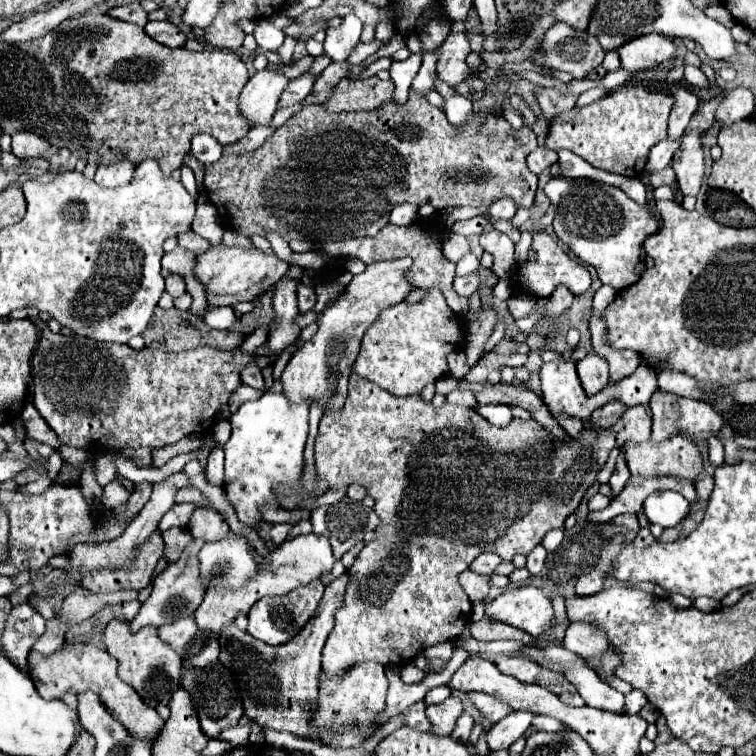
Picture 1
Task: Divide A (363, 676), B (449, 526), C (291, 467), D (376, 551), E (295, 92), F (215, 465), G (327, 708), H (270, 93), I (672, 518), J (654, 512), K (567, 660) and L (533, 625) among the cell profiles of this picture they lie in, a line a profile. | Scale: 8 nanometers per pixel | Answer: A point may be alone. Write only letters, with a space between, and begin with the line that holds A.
A G
B D
C
E
F
H
I J
K
L

